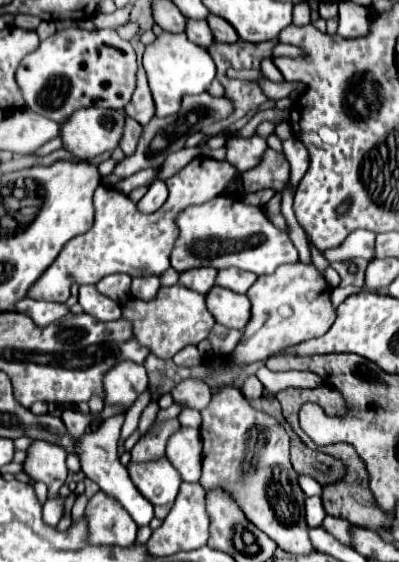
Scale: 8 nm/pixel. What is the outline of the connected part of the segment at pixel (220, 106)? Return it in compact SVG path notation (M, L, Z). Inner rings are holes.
M203 92L203 94L197 94L197 96L185 98L183 106L181 106L181 110L177 114L167 116L167 118L151 118L151 122L143 126L143 134L139 138L139 144L137 144L135 152L131 156L125 156L117 164L115 174L121 176L121 178L127 178L127 176L131 176L131 174L135 174L139 170L161 166L165 156L169 156L173 152L179 152L185 146L187 136L199 132L201 128L205 128L205 126L209 126L209 124L213 124L217 120L227 118L231 112L233 112L233 104L223 96L221 98L213 98L207 92Z

